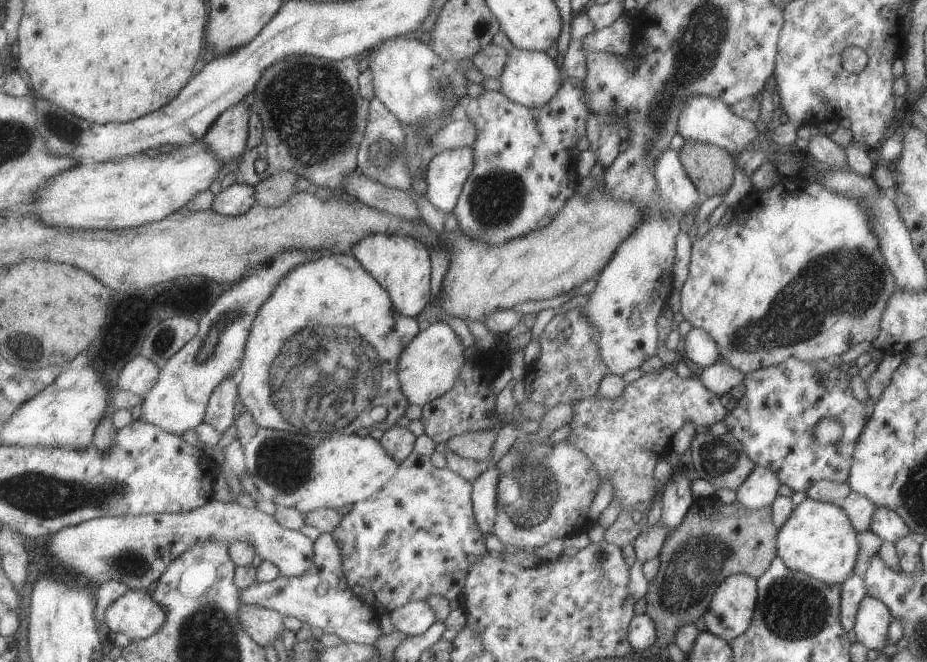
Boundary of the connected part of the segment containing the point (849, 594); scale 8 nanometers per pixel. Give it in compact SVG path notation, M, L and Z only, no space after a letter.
M851 574L840 583L840 615L841 628L848 633L854 625L854 614L861 599L867 595L863 579Z

